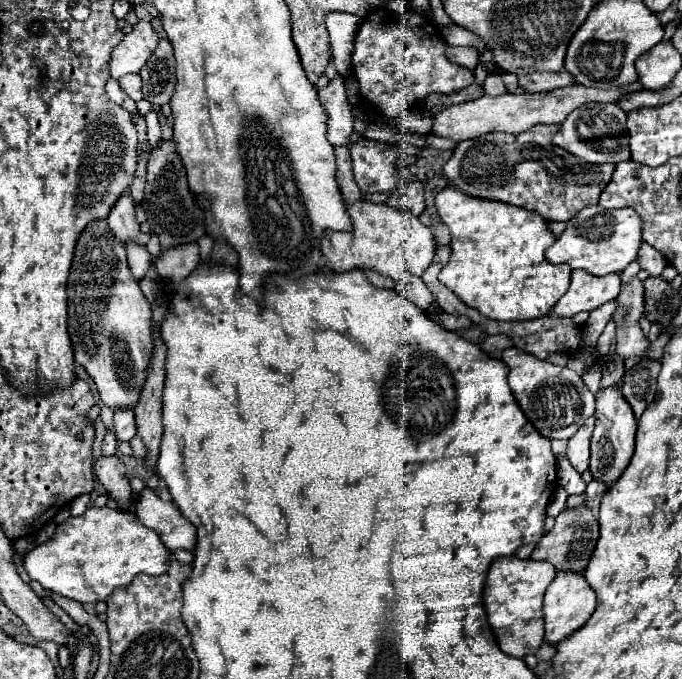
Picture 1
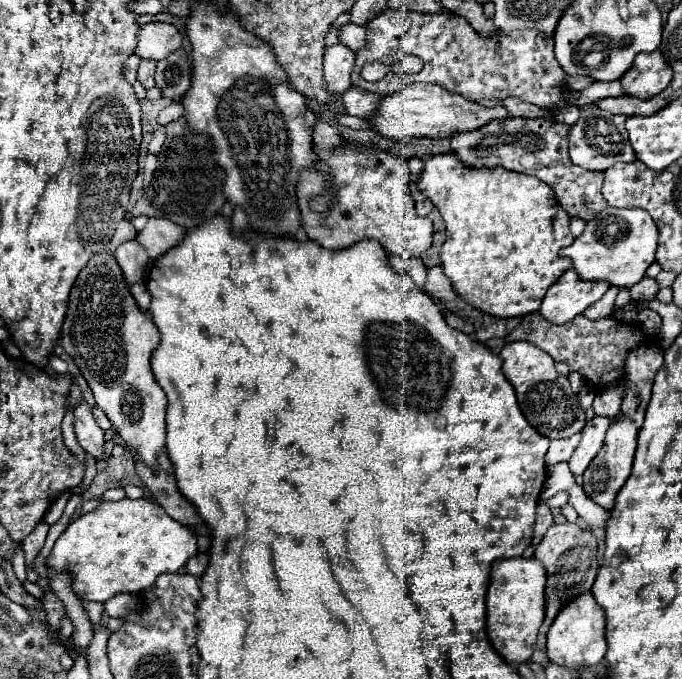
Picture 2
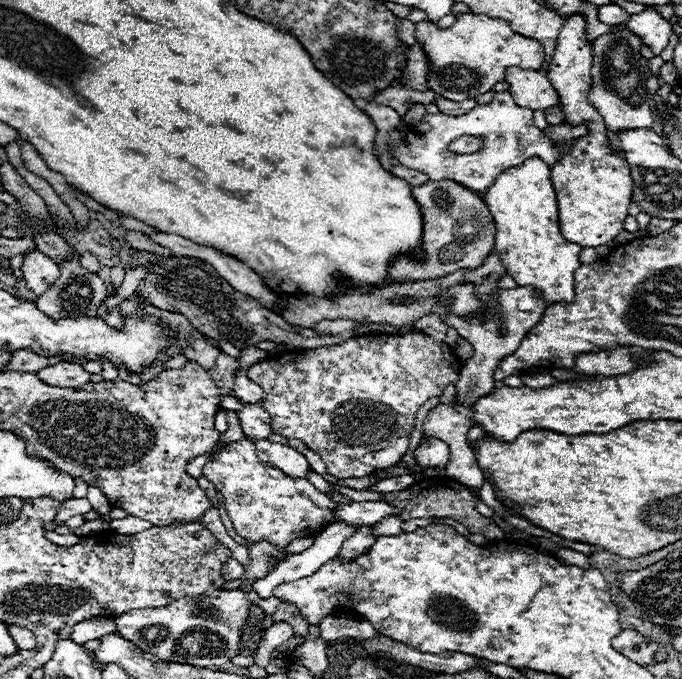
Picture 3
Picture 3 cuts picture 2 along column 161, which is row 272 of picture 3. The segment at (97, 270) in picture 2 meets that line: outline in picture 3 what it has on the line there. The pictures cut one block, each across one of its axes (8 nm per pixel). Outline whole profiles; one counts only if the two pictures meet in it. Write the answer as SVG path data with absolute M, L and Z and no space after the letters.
M452 180L428 182L424 188L414 188L412 198L422 210L422 258L414 260L408 254L398 254L388 264L390 282L422 282L436 280L462 268L478 268L494 248L494 218L490 216L484 200L472 190L454 184Z

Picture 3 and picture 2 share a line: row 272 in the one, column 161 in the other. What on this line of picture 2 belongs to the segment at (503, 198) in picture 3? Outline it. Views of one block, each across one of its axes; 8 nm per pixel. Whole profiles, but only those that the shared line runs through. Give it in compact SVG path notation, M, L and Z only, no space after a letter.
M124 498L120 502L102 502L96 510L82 514L80 518L70 522L64 534L56 540L50 556L46 558L46 566L52 568L54 572L70 572L72 592L80 600L94 600L104 604L106 600L118 594L126 594L126 592L138 594L150 588L160 574L178 572L186 564L186 560L194 556L194 552L198 552L198 546L192 530L172 520L154 500Z

